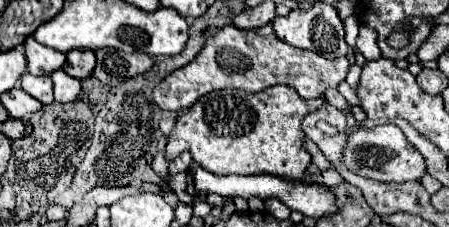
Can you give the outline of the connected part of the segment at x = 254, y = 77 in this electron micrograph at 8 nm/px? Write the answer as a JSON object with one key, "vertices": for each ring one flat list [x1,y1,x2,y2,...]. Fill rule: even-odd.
{"vertices":[[272,22,258,30,238,30,236,26,224,26,214,36,210,36,200,50,200,54,180,70,168,74,154,88,154,102,162,110,186,110,200,96,222,90,222,88,242,88,250,92,260,92,264,88,286,84,292,86,302,98,320,98,326,88,336,88,348,74,348,58,326,60,322,54,312,50,302,50,284,44,276,38]]}

